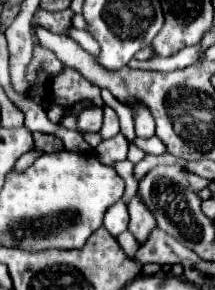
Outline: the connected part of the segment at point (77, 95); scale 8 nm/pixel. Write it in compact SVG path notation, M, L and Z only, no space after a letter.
M64 68L56 78L52 78L50 94L52 94L52 102L60 106L72 106L84 98L92 100L96 106L104 104L100 96L100 88L90 84L86 78L82 78L80 72L72 68Z

